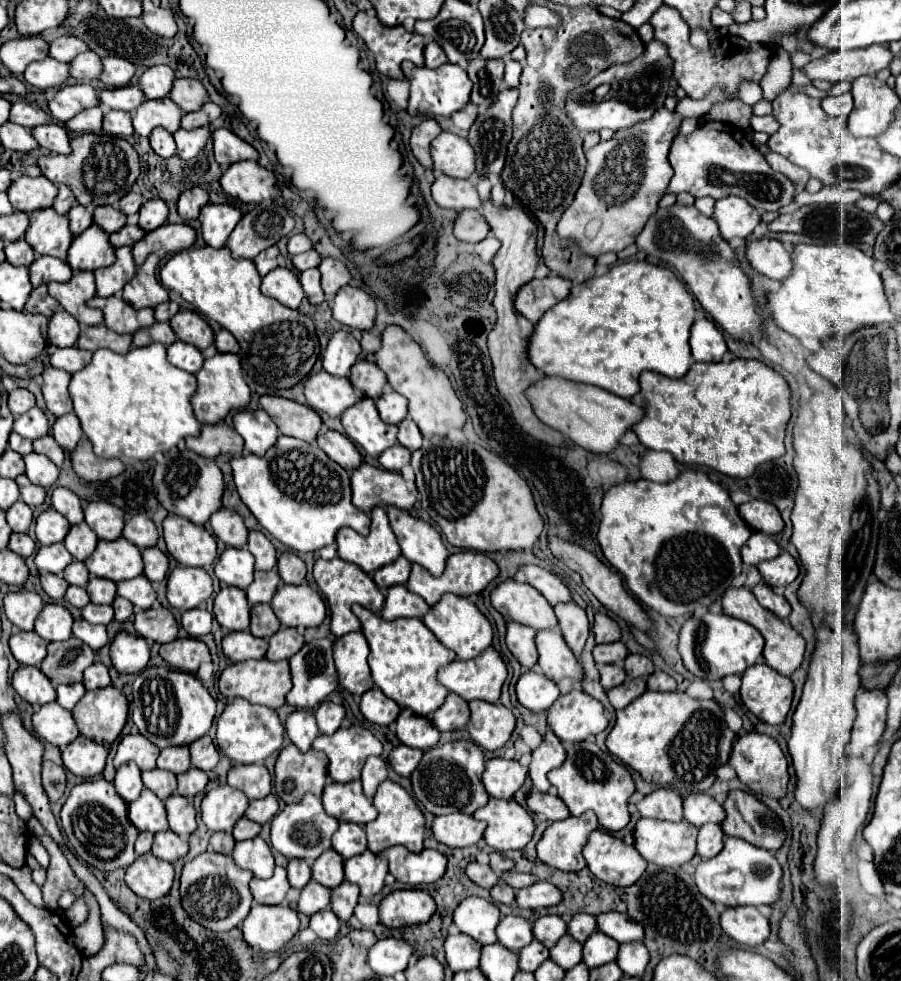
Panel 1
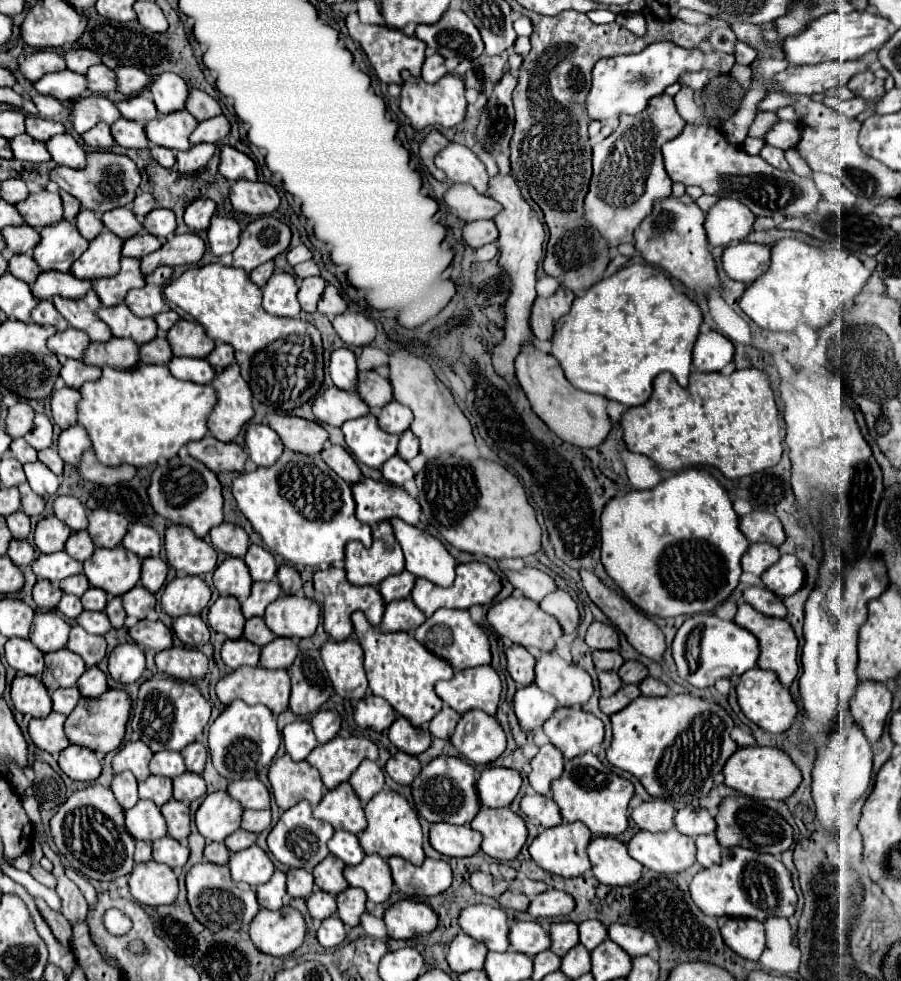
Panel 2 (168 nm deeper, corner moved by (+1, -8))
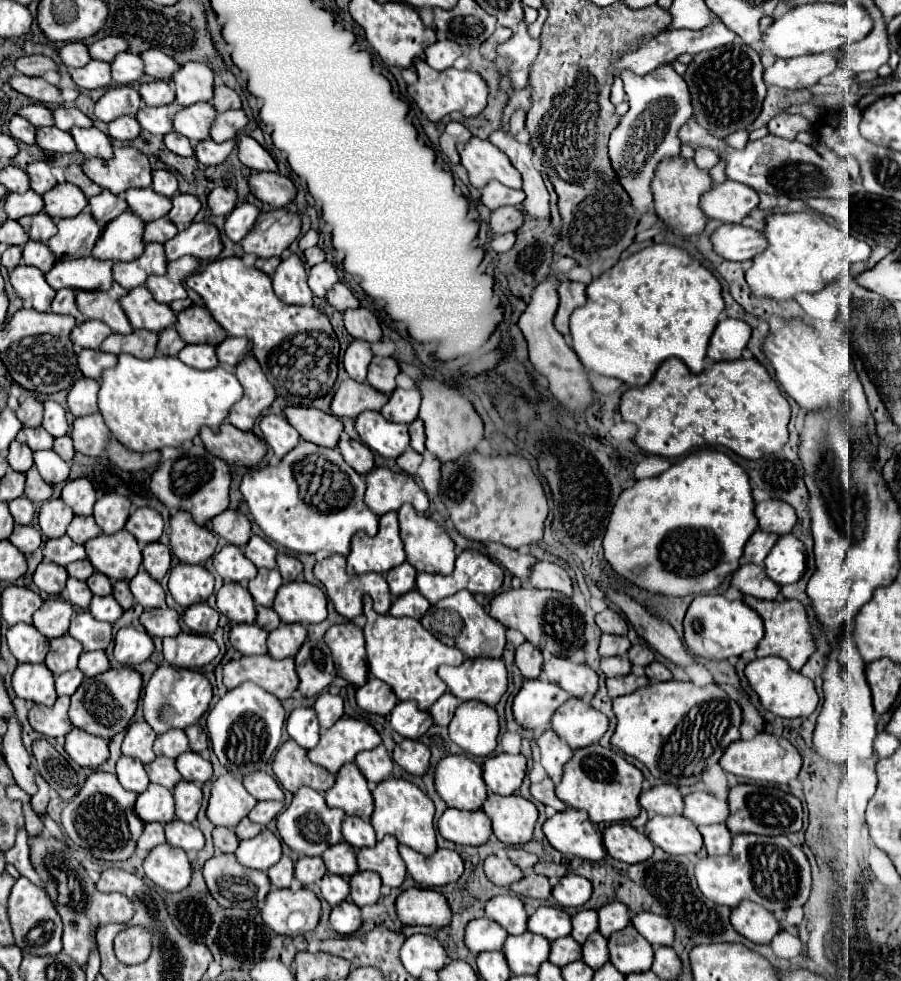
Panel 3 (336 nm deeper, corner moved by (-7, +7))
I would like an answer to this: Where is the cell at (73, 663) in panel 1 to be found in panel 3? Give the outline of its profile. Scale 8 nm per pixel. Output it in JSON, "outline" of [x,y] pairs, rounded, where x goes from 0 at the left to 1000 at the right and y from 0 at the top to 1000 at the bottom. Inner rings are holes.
{"outline":[[[70,647],[54,653],[54,666],[50,672],[50,678],[57,682],[59,688],[68,688],[72,684],[79,684],[85,680],[85,672],[92,666],[92,660],[88,653],[83,653],[79,647]]]}

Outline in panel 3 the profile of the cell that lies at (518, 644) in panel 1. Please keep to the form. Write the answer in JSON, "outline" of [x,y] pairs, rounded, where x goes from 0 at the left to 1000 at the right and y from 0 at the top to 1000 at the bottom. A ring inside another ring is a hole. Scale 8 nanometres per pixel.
{"outline":[[[583,653],[572,664],[572,678],[576,680],[576,684],[583,692],[596,692],[603,682],[603,668],[596,660],[592,660],[589,655]]]}

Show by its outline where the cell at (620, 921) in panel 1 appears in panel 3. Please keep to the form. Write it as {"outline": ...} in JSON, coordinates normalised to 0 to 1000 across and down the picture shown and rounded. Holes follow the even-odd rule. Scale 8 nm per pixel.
{"outline":[[[707,931],[700,937],[700,943],[725,963],[725,967],[729,967],[731,963],[747,963],[749,947],[747,941],[736,933]]]}

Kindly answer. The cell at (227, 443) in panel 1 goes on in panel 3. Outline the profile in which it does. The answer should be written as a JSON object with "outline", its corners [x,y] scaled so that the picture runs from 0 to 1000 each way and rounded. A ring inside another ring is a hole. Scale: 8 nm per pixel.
{"outline":[[[248,431],[243,439],[234,439],[232,435],[223,437],[225,454],[239,466],[252,470],[252,474],[265,476],[285,476],[296,462],[294,450],[283,445],[281,441],[270,441],[261,437],[256,431]]]}

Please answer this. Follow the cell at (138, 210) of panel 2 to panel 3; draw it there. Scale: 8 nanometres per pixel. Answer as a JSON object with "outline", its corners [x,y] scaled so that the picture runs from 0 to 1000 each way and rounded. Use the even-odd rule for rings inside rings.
{"outline":[[[176,172],[170,176],[170,189],[168,191],[183,201],[192,201],[192,197],[196,195],[196,182],[188,172]]]}

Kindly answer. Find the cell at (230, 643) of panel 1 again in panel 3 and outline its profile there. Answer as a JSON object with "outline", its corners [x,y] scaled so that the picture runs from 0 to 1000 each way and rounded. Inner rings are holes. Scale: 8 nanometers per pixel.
{"outline":[[[265,635],[254,645],[254,655],[267,666],[267,668],[292,668],[296,666],[296,643],[287,641],[287,637],[279,635]]]}

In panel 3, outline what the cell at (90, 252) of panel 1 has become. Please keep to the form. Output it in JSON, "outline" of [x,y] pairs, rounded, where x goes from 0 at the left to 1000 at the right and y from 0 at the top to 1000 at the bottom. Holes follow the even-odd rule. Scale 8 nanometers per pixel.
{"outline":[[[137,215],[128,225],[123,225],[105,248],[103,262],[123,266],[148,266],[159,254],[159,233],[161,227],[145,215]]]}

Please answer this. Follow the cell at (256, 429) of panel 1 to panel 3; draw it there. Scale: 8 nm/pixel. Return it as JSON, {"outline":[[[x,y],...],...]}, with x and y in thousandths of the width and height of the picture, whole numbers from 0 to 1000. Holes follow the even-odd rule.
{"outline":[[[294,423],[290,427],[290,439],[296,454],[305,460],[310,468],[314,468],[332,452],[332,441],[321,433],[314,423]]]}

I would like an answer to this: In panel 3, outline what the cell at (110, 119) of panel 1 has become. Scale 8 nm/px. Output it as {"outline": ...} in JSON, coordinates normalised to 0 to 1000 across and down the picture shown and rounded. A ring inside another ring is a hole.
{"outline":[[[196,105],[181,107],[181,109],[159,107],[150,119],[159,127],[161,134],[165,134],[170,138],[185,138],[192,134],[192,119],[199,111],[203,111],[203,109]]]}

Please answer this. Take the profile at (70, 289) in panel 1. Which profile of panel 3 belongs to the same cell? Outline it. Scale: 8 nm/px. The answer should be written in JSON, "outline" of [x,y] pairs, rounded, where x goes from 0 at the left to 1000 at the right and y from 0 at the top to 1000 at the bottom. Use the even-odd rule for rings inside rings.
{"outline":[[[125,288],[121,297],[85,297],[85,311],[97,325],[110,325],[119,329],[125,335],[125,339],[139,341],[148,337],[132,309],[132,305],[139,301],[141,297],[134,291]]]}

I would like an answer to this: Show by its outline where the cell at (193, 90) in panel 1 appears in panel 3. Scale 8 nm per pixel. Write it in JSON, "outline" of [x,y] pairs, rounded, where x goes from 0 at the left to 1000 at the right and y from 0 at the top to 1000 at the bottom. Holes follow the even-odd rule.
{"outline":[[[241,85],[234,107],[236,107],[243,115],[248,115],[248,113],[254,113],[254,111],[267,111],[267,101],[265,101],[265,97],[263,97],[259,91],[254,91],[254,89],[248,87],[248,85]]]}

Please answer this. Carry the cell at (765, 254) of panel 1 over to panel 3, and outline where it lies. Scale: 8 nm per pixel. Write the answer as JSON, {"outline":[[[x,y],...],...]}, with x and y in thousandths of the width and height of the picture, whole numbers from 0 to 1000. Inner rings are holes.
{"outline":[[[798,229],[789,240],[789,248],[794,258],[809,266],[836,264],[851,252],[847,235],[827,229]]]}

